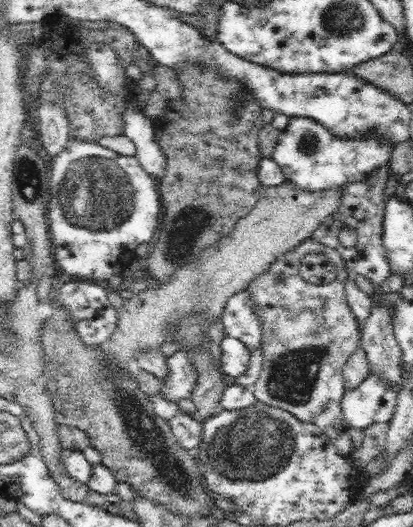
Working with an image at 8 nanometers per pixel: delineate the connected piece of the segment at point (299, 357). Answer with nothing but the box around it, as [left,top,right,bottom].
[245,237,361,457]

